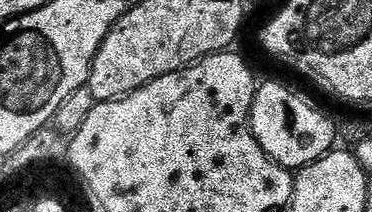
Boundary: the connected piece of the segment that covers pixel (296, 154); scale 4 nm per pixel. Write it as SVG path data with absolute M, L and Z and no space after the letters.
M277 81L258 84L249 121L263 151L267 151L272 161L290 171L300 171L318 161L324 153L334 148L333 140L336 142L339 137L338 126L333 126L332 119L323 110L316 109L307 98L292 93Z

